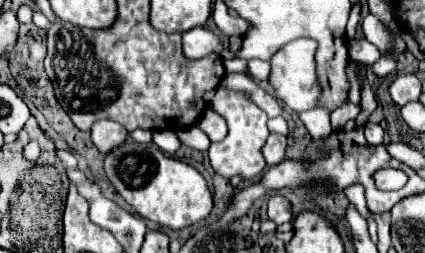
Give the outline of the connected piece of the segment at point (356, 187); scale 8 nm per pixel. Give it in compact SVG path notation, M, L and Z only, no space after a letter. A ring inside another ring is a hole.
M350 184L346 190L344 190L344 194L348 196L348 200L350 202L354 202L356 204L356 208L358 208L358 212L362 212L362 216L366 219L368 218L370 212L368 208L366 208L366 196L364 196L364 186L362 184Z

